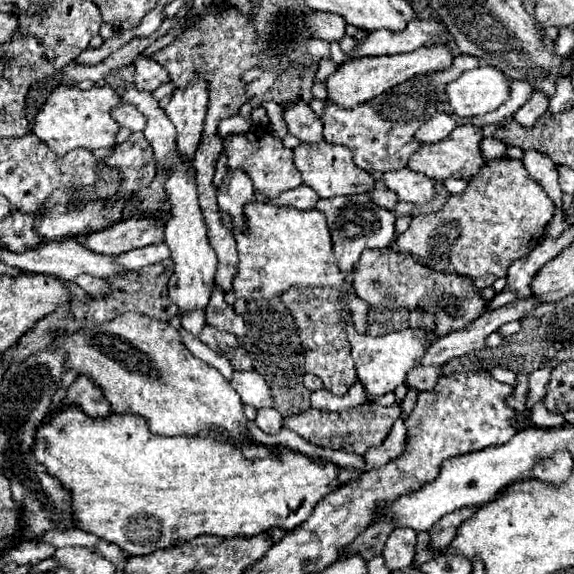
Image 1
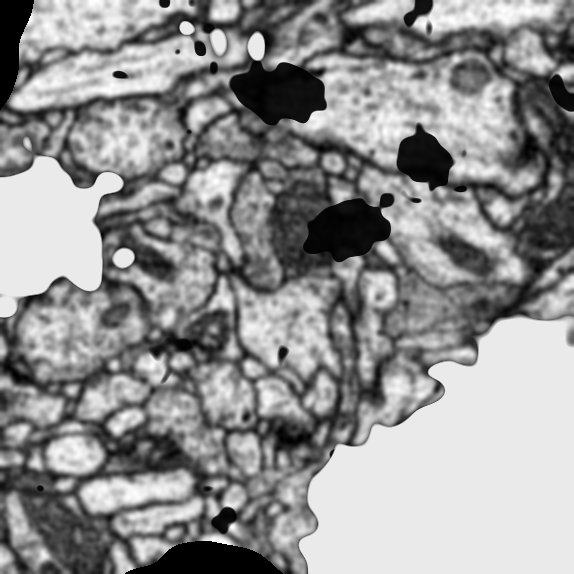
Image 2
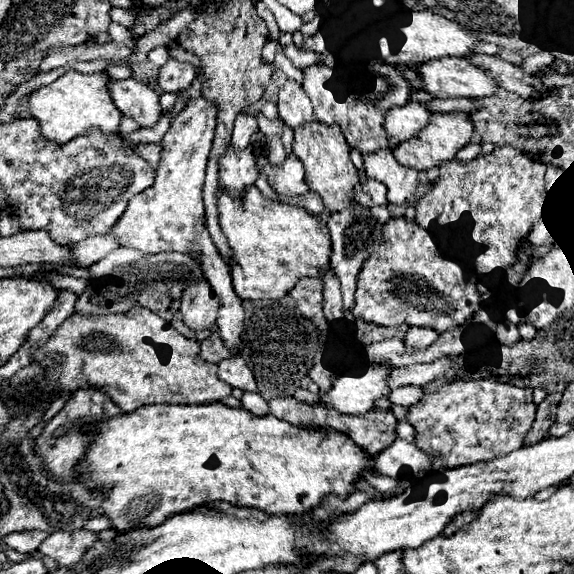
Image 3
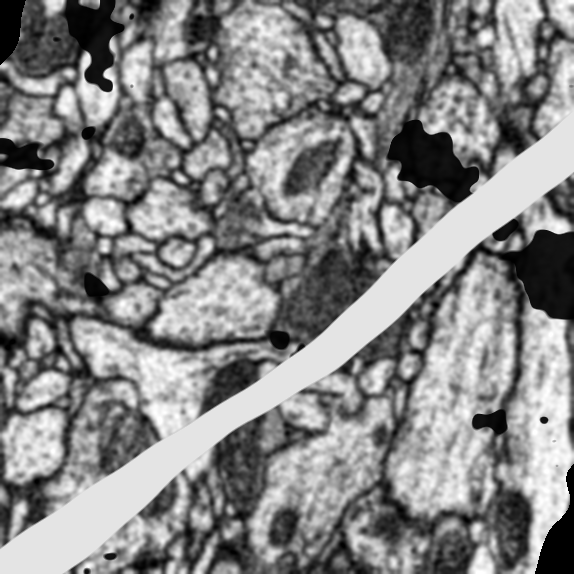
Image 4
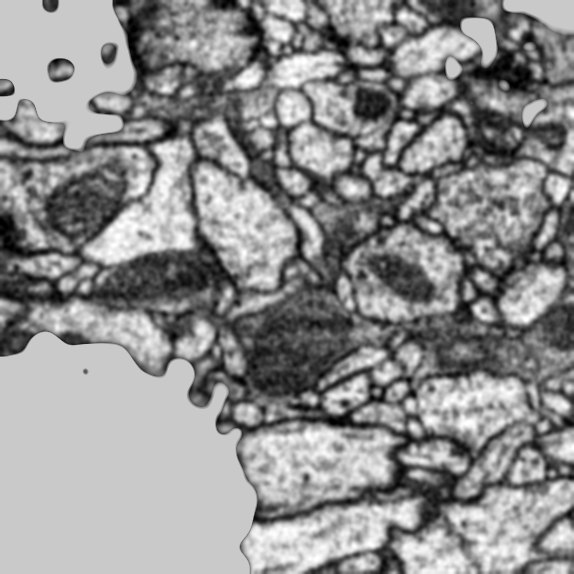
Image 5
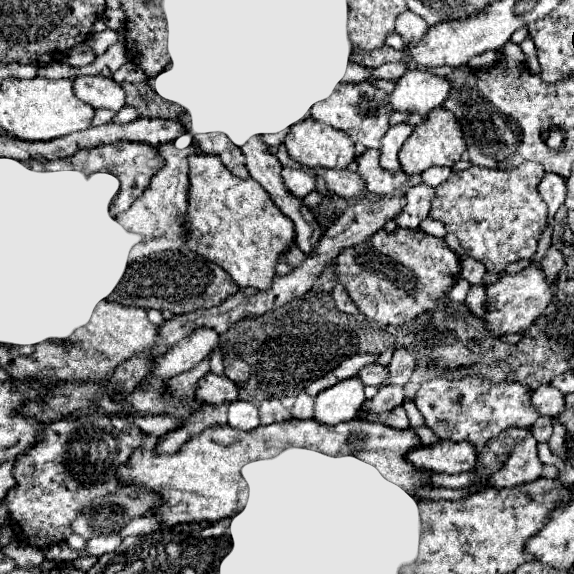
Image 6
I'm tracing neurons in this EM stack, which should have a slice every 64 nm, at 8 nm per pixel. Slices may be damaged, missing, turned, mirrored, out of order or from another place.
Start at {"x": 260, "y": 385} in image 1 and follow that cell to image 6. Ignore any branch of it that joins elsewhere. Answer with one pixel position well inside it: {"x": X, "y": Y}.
{"x": 211, "y": 390}

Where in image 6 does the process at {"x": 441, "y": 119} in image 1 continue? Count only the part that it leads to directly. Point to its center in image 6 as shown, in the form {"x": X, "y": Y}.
{"x": 393, "y": 142}

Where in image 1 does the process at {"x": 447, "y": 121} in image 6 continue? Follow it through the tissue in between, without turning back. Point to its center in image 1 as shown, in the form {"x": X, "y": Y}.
{"x": 458, "y": 157}

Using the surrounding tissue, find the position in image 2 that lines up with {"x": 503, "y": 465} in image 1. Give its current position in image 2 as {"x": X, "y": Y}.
{"x": 105, "y": 76}

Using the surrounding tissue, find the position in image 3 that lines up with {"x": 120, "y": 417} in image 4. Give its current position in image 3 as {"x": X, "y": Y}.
{"x": 121, "y": 179}

